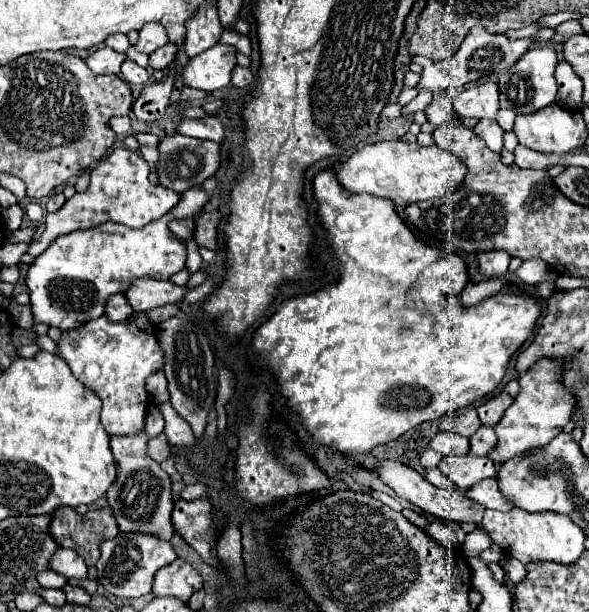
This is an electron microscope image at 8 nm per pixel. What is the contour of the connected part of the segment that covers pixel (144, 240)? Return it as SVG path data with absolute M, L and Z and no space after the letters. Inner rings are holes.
M192 187L192 191L182 193L180 203L174 211L170 211L170 215L148 223L142 229L128 229L120 223L104 223L54 239L50 247L36 257L26 275L34 323L46 323L62 331L70 331L90 319L102 317L104 301L114 293L126 291L132 279L170 279L174 273L182 271L186 263L186 243L170 233L166 223L170 223L170 219L198 215L206 201L208 195L200 187Z

